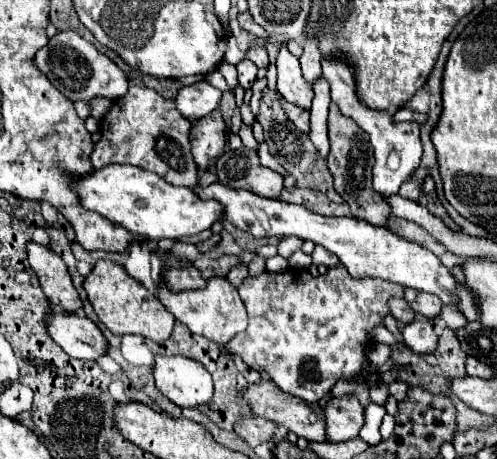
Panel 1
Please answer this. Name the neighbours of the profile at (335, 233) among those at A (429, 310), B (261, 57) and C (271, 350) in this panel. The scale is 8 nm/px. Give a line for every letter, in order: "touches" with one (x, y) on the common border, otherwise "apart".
A: touches (426, 292)
B: apart
C: touches (369, 276)

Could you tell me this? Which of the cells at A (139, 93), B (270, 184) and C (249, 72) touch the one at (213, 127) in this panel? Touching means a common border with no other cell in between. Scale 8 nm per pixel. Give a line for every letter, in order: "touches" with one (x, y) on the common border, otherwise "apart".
A: touches (191, 149)
B: touches (217, 159)
C: apart

